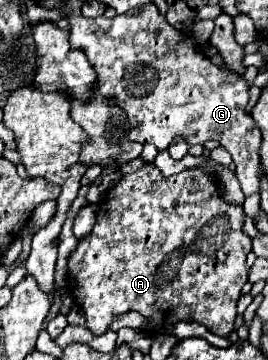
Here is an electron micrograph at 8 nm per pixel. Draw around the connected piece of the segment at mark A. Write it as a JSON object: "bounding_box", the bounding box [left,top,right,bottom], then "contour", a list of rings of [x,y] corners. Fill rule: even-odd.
{"bounding_box":[69,165,251,337],"contour":[[[145,165],[143,169],[125,175],[107,193],[107,197],[99,203],[99,215],[97,215],[97,223],[95,223],[91,235],[87,235],[85,239],[81,239],[77,243],[77,249],[69,255],[69,285],[71,285],[71,295],[81,305],[81,309],[85,313],[87,329],[93,335],[103,335],[117,315],[123,315],[127,311],[137,311],[147,321],[147,325],[145,325],[147,333],[155,331],[155,333],[167,333],[167,335],[171,335],[173,327],[179,321],[197,321],[197,323],[203,323],[211,333],[221,335],[221,337],[229,337],[231,331],[233,331],[233,325],[235,325],[235,317],[237,317],[237,299],[241,297],[241,287],[247,283],[247,275],[249,275],[249,267],[245,265],[245,259],[247,259],[247,253],[251,251],[251,239],[241,231],[243,217],[245,217],[243,207],[229,205],[229,203],[223,201],[221,191],[219,191],[215,179],[209,175],[209,171],[205,167],[195,167],[195,169],[181,171],[179,175],[163,177],[163,173],[155,165]]]}

